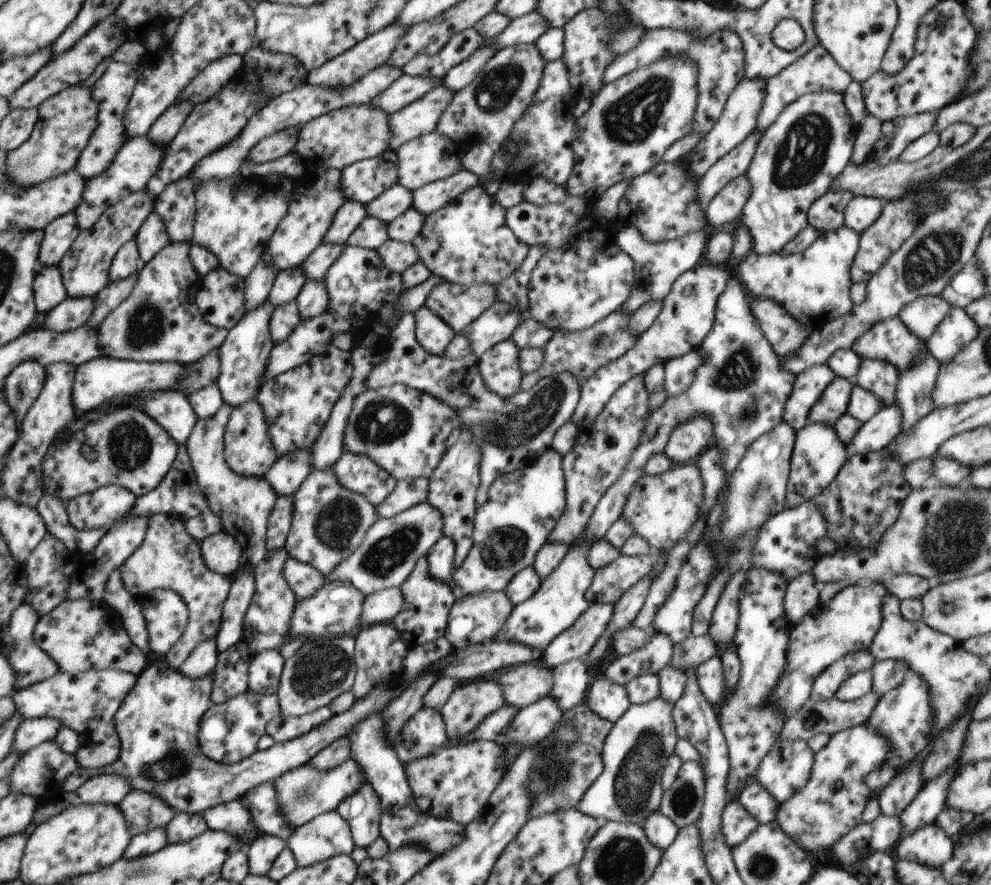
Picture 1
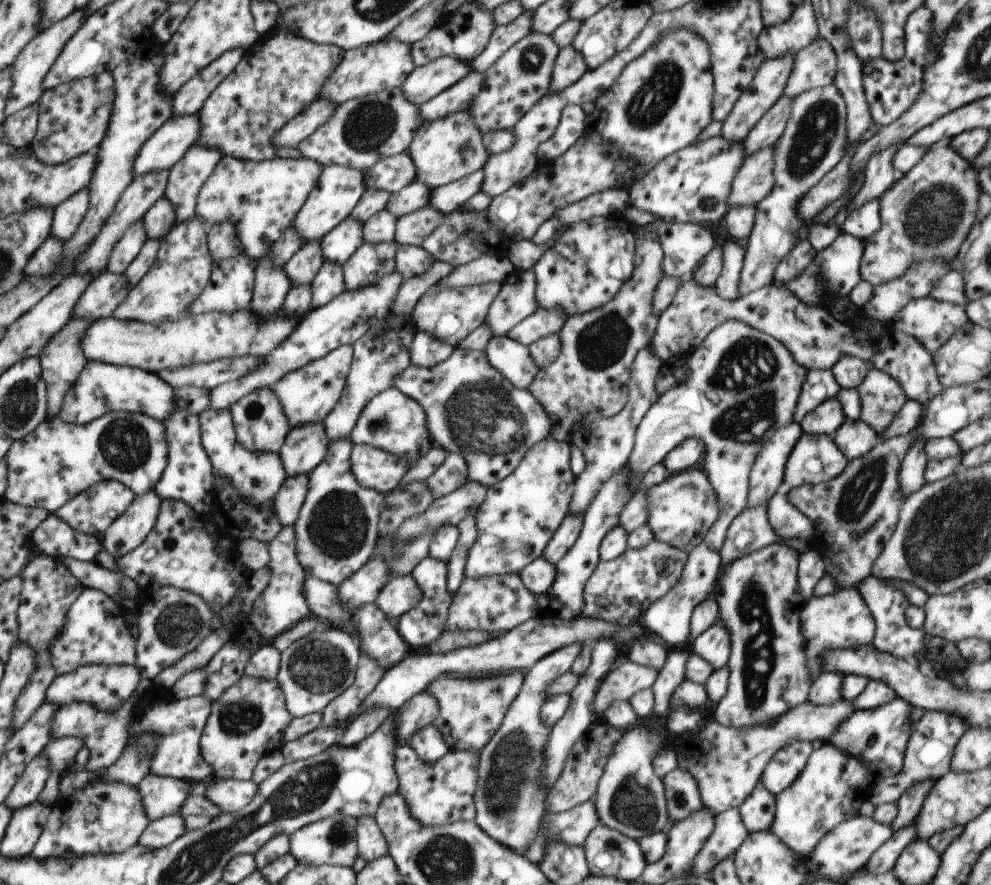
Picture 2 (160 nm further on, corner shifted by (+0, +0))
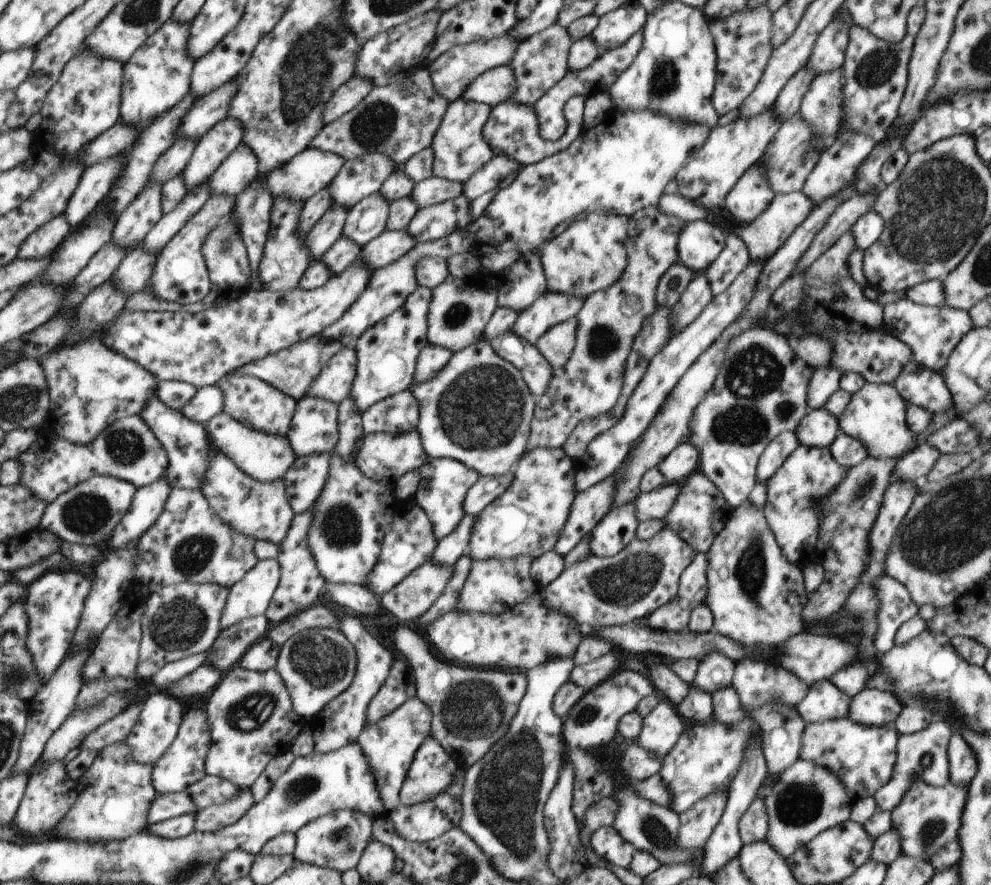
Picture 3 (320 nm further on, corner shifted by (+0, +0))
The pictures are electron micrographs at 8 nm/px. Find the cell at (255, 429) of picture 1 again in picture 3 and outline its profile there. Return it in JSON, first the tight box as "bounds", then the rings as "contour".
{"bounds":[217,374,297,436],"contour":[[[226,374],[217,383],[217,386],[220,386],[220,390],[224,394],[223,413],[227,413],[248,428],[268,432],[274,436],[287,436],[297,404],[294,398],[258,378],[252,378],[252,376]]]}

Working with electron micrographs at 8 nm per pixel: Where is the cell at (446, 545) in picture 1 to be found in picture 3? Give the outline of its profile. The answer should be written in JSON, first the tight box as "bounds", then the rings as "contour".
{"bounds":[414,457,481,542],"contour":[[[428,457],[419,470],[421,481],[414,497],[415,502],[428,516],[430,524],[432,524],[434,538],[436,538],[436,542],[440,542],[440,540],[444,540],[446,536],[450,536],[458,528],[458,524],[465,516],[464,508],[462,508],[464,496],[468,493],[470,486],[475,484],[481,476],[476,470],[472,470],[462,462],[449,457]]]}

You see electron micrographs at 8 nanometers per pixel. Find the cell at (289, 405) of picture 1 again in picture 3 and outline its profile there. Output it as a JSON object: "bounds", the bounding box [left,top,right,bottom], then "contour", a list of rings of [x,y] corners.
{"bounds":[304,347,357,404],"contour":[[[345,347],[334,354],[328,366],[322,368],[318,378],[310,384],[304,398],[324,398],[334,404],[350,397],[352,382],[356,378],[357,354],[354,349]]]}

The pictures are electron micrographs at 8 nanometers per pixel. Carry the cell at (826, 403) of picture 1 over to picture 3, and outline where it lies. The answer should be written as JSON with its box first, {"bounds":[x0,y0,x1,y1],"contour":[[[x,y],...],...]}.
{"bounds":[796,408,840,448],"contour":[[[826,408],[810,410],[796,428],[796,437],[800,444],[808,448],[829,448],[840,432],[836,417]]]}

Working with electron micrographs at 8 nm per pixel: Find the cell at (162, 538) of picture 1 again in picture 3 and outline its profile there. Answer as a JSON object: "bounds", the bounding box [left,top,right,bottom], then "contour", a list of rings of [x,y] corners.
{"bounds":[134,488,258,593],"contour":[[[173,488],[168,494],[168,500],[163,513],[158,516],[156,523],[138,540],[138,558],[134,568],[134,580],[142,586],[148,586],[151,593],[158,592],[164,586],[172,586],[190,582],[192,584],[218,584],[224,588],[232,588],[258,564],[254,556],[256,540],[234,530],[232,526],[224,524],[205,500],[200,490]]]}

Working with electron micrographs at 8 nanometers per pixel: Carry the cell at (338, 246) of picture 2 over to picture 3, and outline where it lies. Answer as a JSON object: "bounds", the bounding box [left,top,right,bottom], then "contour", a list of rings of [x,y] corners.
{"bounds":[342,192,390,246],"contour":[[[380,192],[364,198],[349,210],[342,236],[365,246],[386,230],[390,204]]]}

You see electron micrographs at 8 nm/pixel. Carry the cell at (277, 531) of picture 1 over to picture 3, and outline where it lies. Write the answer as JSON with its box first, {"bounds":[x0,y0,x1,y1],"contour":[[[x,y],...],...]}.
{"bounds":[284,453,330,513],"contour":[[[330,453],[295,458],[284,474],[286,496],[295,513],[304,513],[318,500],[330,470]]]}

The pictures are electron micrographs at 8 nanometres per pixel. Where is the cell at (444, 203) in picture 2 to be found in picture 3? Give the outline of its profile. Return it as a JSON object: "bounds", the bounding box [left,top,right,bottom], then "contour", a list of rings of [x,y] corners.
{"bounds":[462,155,522,201],"contour":[[[494,155],[483,168],[480,168],[476,174],[470,176],[466,182],[462,183],[462,195],[473,201],[482,194],[490,192],[490,190],[496,190],[498,184],[506,176],[510,176],[516,170],[522,169],[522,164],[512,160],[512,158],[508,158],[508,156]]]}

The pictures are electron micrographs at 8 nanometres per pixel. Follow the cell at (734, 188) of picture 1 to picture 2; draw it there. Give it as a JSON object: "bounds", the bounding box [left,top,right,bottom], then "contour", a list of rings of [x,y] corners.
{"bounds":[729,147,775,206],"contour":[[[766,147],[748,155],[732,181],[729,206],[756,205],[773,189],[775,148]]]}

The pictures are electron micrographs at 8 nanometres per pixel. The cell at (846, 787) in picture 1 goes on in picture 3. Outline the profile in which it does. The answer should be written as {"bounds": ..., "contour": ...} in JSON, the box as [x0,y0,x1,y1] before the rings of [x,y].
{"bounds":[765,760,855,858],"contour":[[[801,760],[790,768],[772,785],[772,794],[765,798],[768,808],[769,828],[766,841],[783,858],[790,858],[804,848],[820,832],[843,824],[850,819],[855,798],[848,796],[846,784],[836,778],[828,768],[818,766],[810,760]]]}

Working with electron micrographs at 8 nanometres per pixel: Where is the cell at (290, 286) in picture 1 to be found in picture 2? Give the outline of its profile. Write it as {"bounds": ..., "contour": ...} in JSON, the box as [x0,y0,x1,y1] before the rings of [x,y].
{"bounds":[284,240,323,286],"contour":[[[321,240],[306,241],[286,261],[284,270],[293,286],[310,283],[320,270],[323,261]]]}

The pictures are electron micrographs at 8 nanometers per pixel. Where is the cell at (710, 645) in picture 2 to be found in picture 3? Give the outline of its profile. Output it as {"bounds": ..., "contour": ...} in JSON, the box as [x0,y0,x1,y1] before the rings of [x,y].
{"bounds":[692,652,735,692],"contour":[[[712,652],[700,660],[692,685],[702,692],[718,692],[732,685],[734,668],[735,663],[728,656],[722,652]]]}

